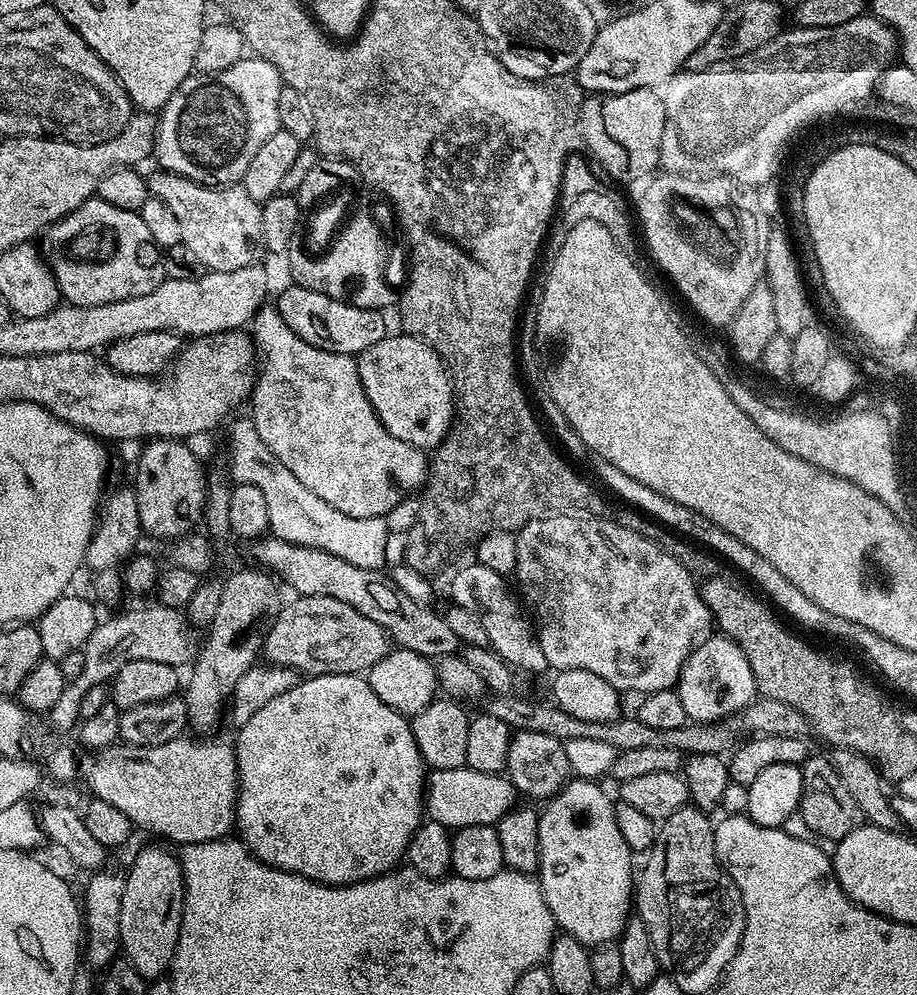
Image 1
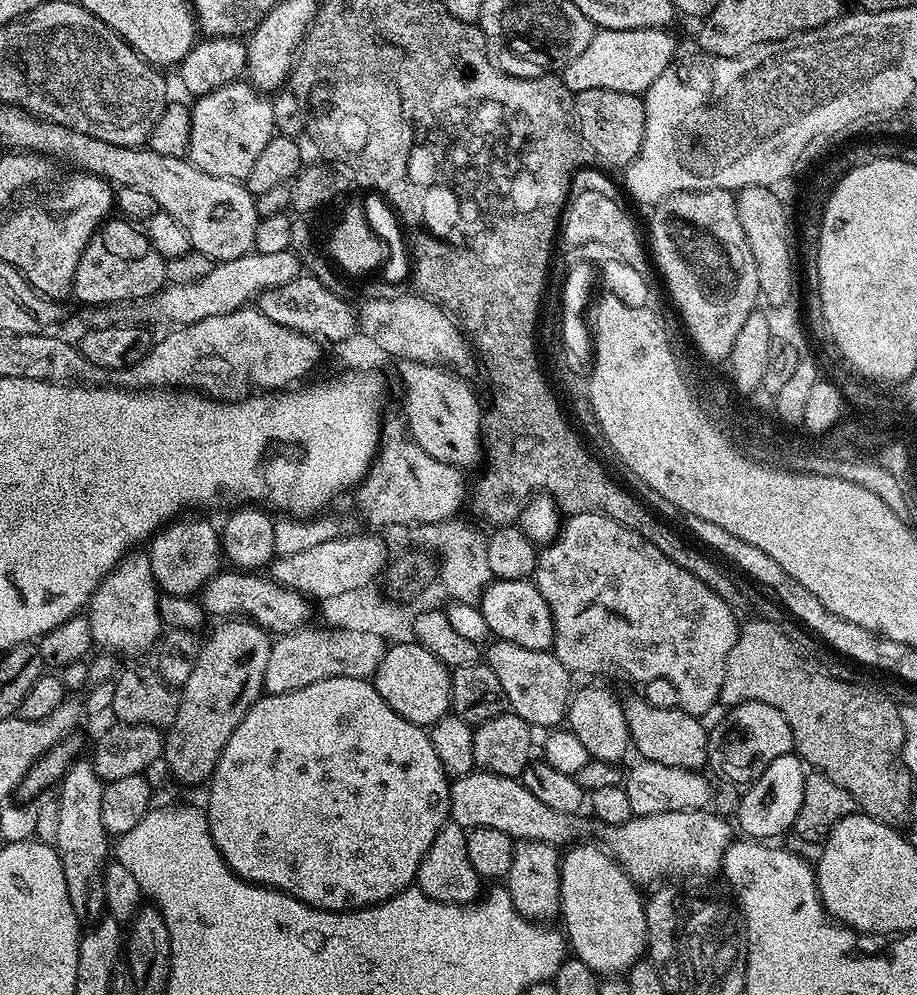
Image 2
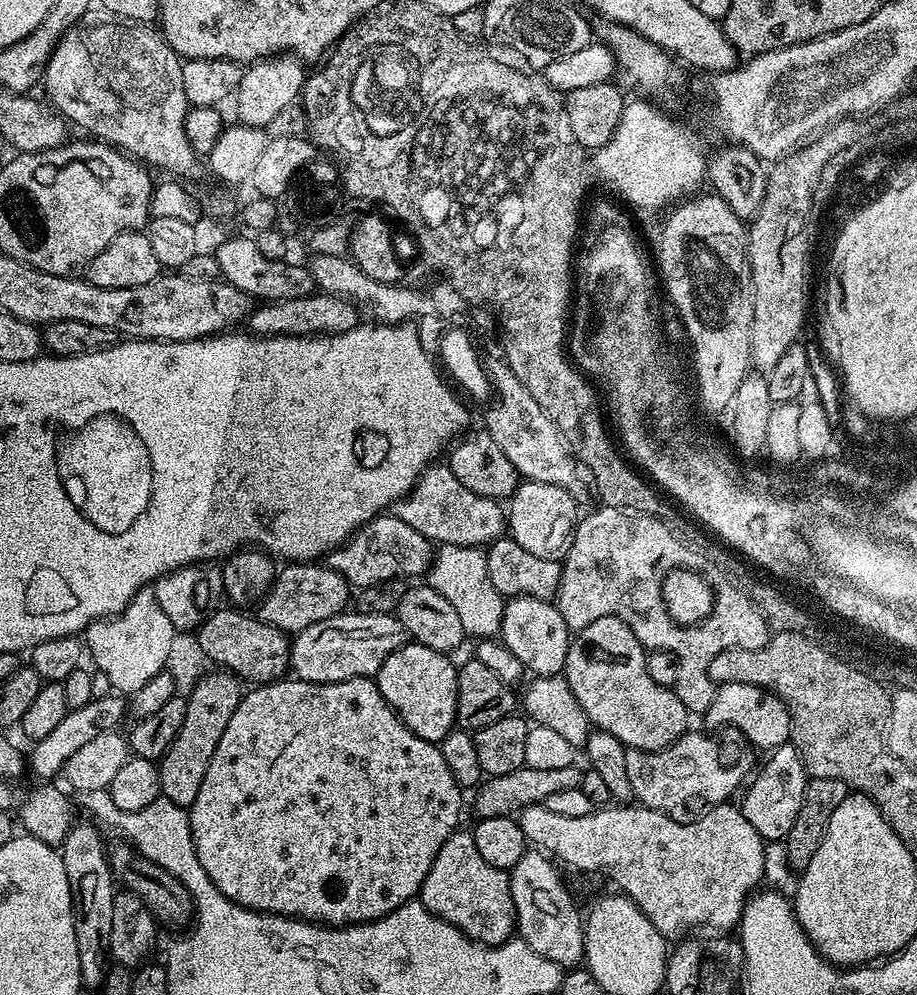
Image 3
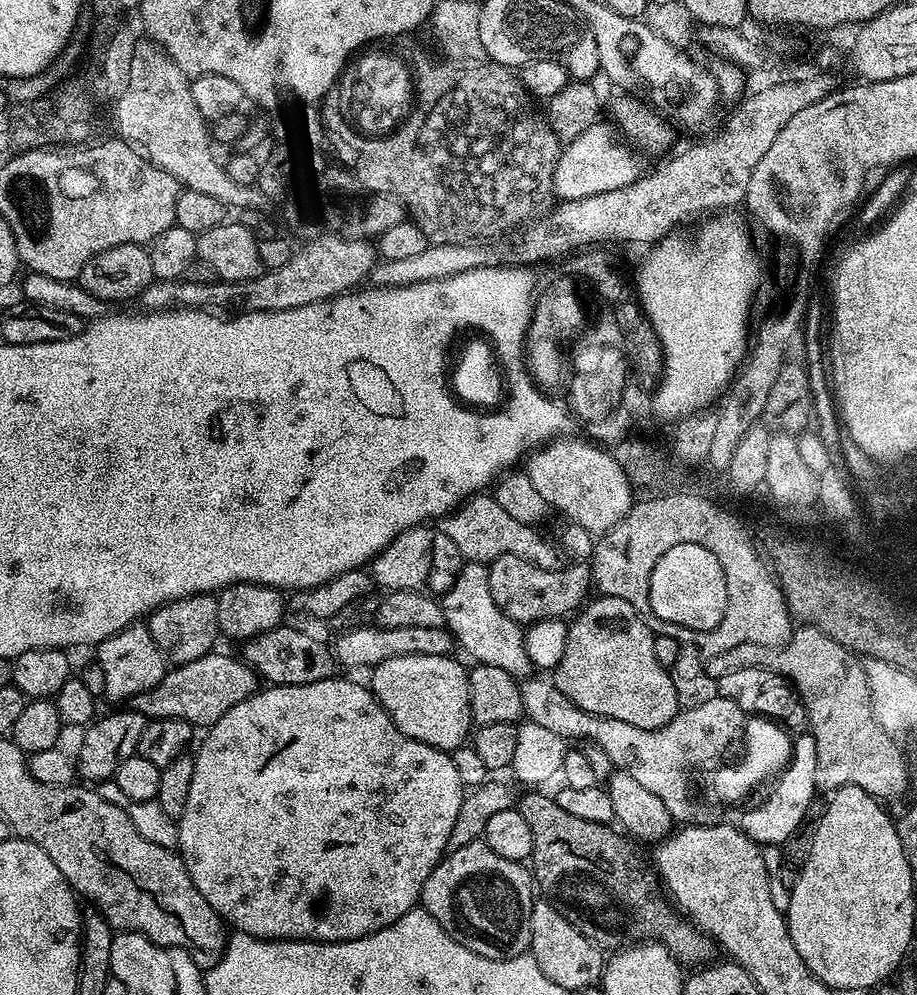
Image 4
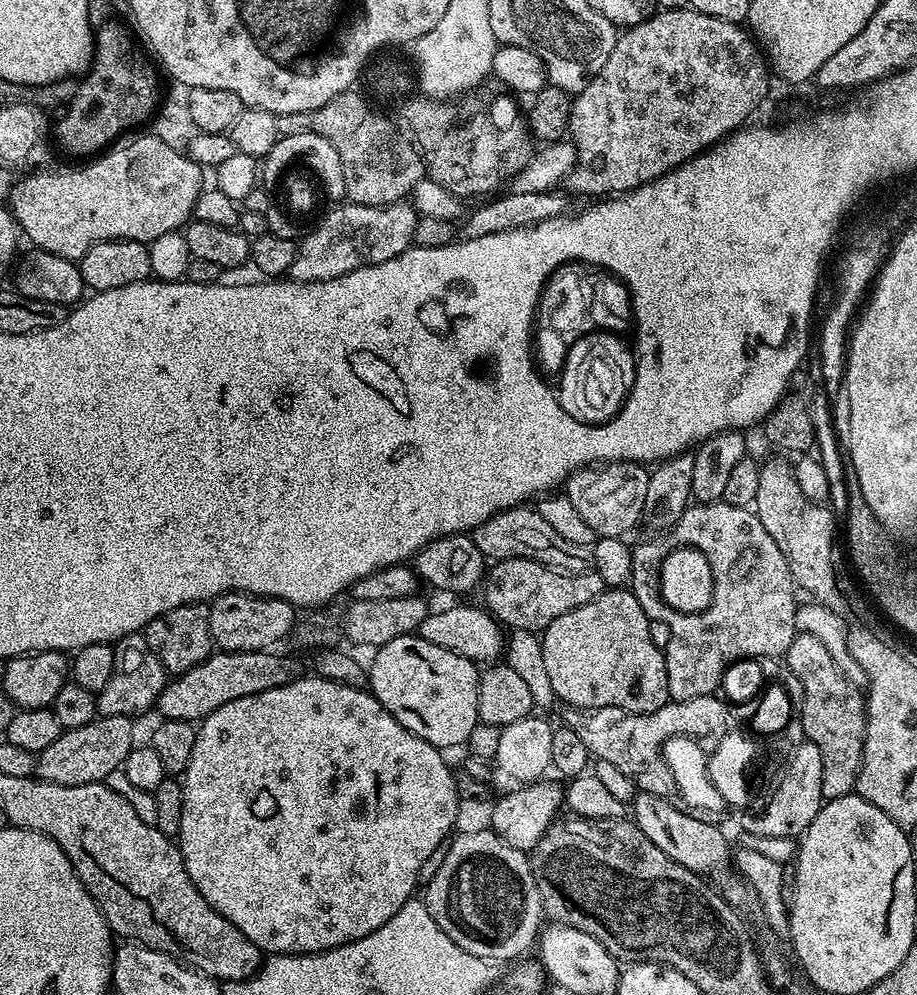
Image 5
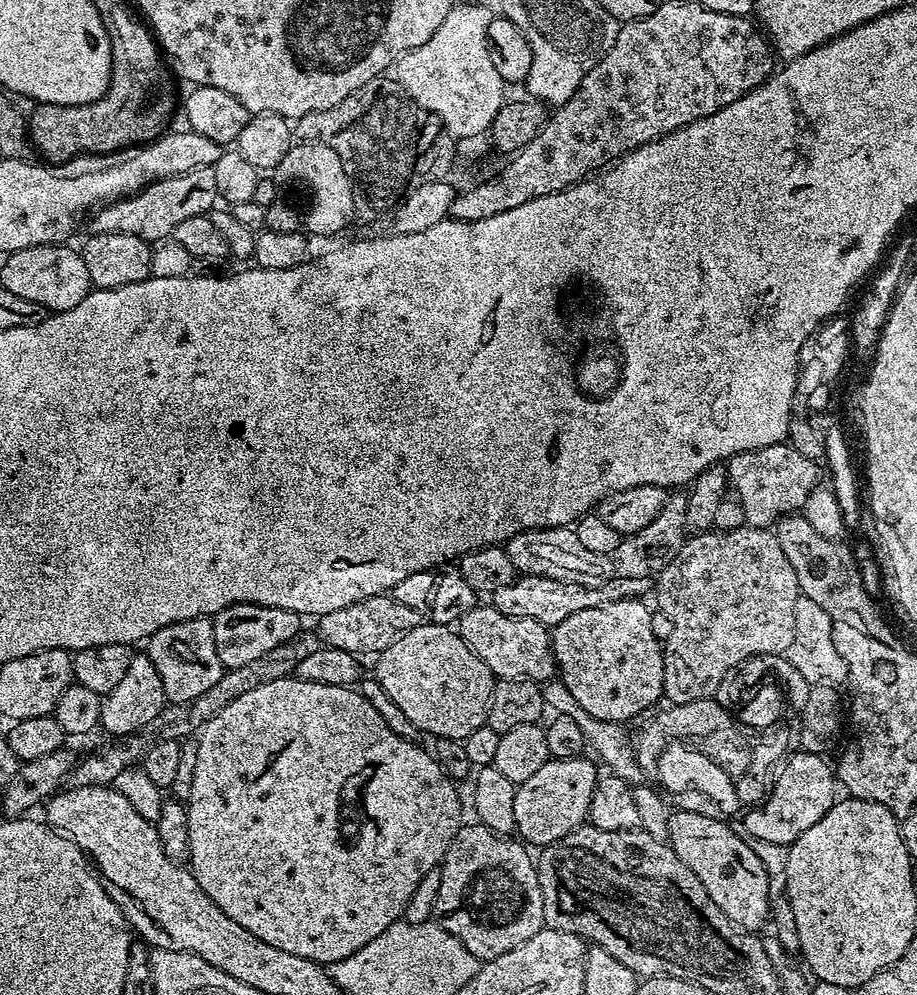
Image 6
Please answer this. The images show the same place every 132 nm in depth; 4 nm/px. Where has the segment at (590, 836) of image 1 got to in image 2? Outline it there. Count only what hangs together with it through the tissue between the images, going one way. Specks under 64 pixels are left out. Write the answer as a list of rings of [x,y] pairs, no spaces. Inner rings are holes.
[[[576,842],[563,853],[560,862],[560,916],[564,920],[563,931],[574,951],[575,959],[586,962],[590,970],[598,974],[624,974],[645,955],[648,946],[646,914],[641,889],[624,872],[624,868],[612,857],[611,852],[596,844]]]

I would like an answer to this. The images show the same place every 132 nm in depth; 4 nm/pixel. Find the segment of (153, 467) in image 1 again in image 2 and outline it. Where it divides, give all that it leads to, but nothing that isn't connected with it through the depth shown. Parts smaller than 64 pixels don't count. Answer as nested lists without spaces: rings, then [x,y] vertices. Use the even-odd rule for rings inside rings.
[[[177,518],[164,525],[147,541],[150,570],[154,570],[156,586],[165,596],[195,597],[204,591],[206,582],[222,568],[222,549],[217,525],[208,520]]]

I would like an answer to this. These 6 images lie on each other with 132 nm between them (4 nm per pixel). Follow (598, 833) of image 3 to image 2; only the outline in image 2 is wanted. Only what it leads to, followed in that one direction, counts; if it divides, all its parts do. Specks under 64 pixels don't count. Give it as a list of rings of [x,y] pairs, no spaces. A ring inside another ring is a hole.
[[[479,770],[455,777],[448,790],[448,815],[451,823],[462,829],[493,828],[511,836],[513,841],[533,840],[557,846],[568,846],[581,839],[584,824],[579,815],[571,816],[553,810],[534,798],[530,790],[515,776],[499,776]],[[712,810],[656,813],[635,816],[616,827],[605,827],[607,851],[637,886],[664,882],[667,876],[708,876],[721,871],[726,850],[732,844],[732,828]]]

